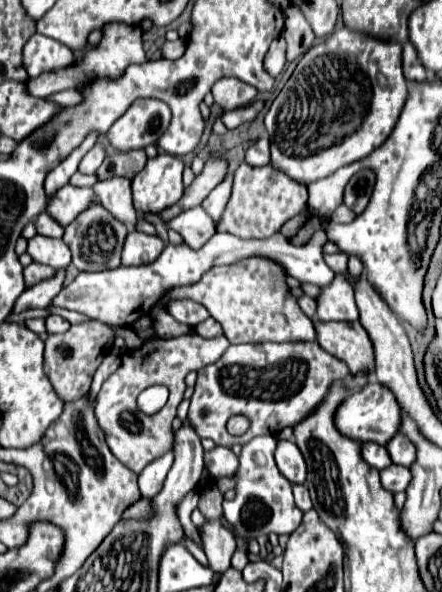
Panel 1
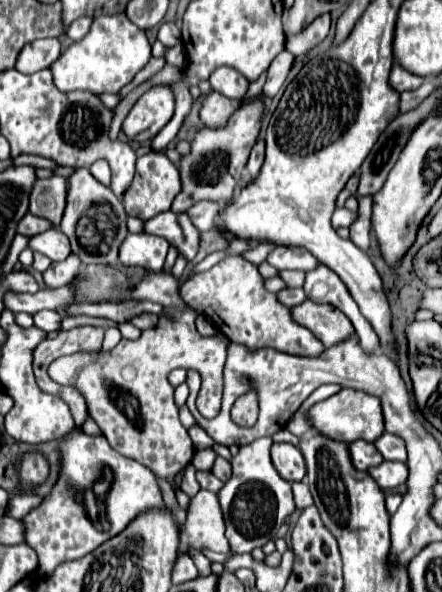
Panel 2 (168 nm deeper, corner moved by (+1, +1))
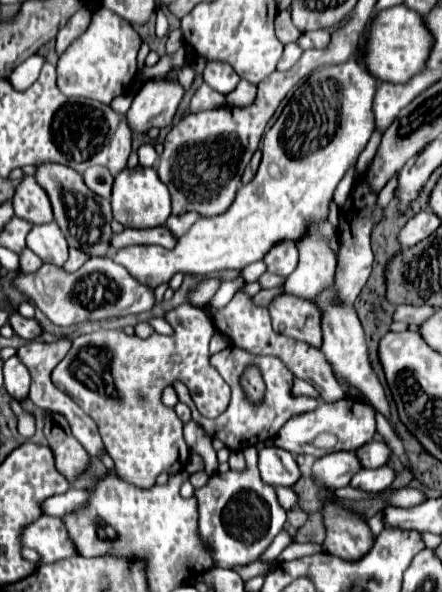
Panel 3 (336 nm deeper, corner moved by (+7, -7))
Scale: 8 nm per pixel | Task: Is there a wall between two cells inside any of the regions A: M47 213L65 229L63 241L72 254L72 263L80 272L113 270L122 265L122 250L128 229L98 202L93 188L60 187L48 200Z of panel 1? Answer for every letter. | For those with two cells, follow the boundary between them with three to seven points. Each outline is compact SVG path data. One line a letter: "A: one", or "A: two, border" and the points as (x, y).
A: two, border (97, 202), (95, 201), (86, 210), (81, 212), (64, 228)

